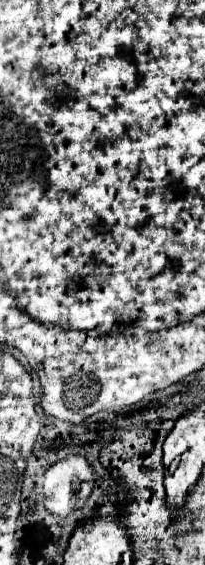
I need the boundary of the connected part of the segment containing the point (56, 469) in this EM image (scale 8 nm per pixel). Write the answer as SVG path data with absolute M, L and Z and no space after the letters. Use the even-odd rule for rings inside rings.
M67 455L65 459L57 461L53 467L47 469L45 473L45 507L49 513L65 519L71 511L81 509L85 501L89 499L91 491L95 485L95 475L91 465L79 457L79 455Z

